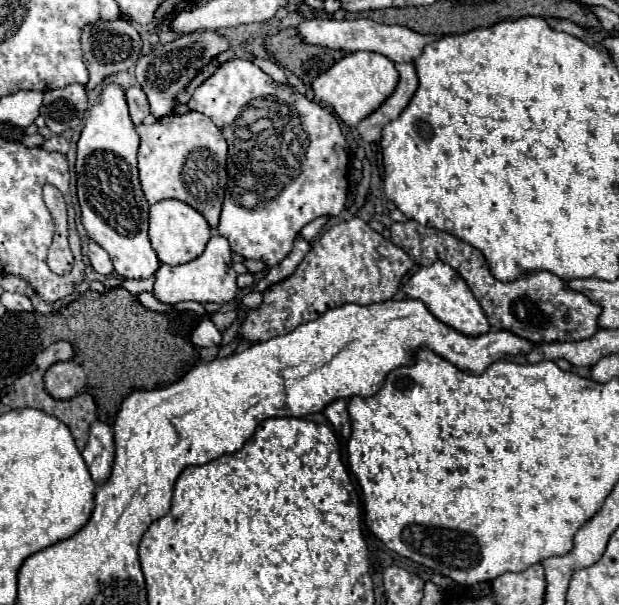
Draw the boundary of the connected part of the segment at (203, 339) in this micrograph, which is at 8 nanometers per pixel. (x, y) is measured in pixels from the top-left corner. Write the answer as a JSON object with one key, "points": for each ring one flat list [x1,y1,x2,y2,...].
{"points":[[201,320,199,326,191,334,191,340,195,346,219,346,221,332,215,328,215,324,211,320]]}

